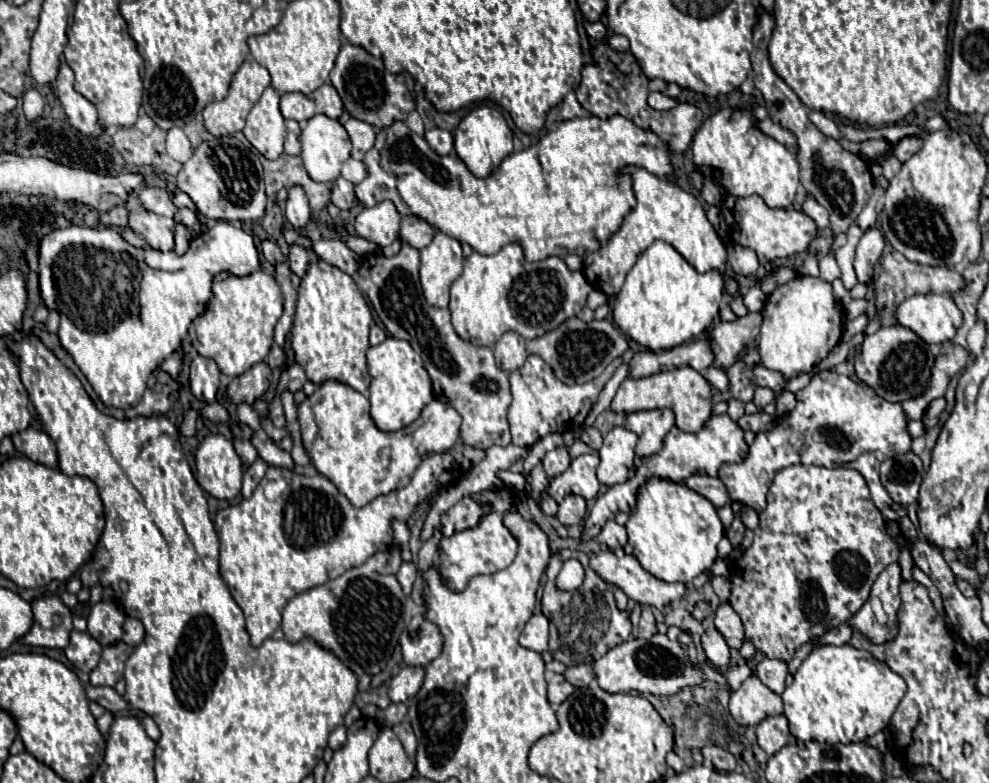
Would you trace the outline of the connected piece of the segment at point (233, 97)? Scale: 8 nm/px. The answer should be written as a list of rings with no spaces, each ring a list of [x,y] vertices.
[[[244,61],[242,67],[238,69],[238,73],[234,75],[232,83],[230,83],[230,93],[226,99],[222,101],[214,101],[208,103],[204,107],[204,127],[214,135],[214,137],[224,137],[224,135],[232,135],[236,131],[244,129],[244,121],[248,111],[254,107],[254,103],[260,99],[262,91],[270,85],[270,73],[266,67],[262,67],[256,61]]]

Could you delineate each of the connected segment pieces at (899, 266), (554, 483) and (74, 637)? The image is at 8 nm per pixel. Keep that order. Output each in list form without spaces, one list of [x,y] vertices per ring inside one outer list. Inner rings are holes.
[[[892,251],[880,259],[880,269],[874,277],[874,295],[876,295],[876,313],[882,319],[882,327],[896,325],[896,307],[918,293],[956,293],[966,287],[966,279],[954,267],[926,267],[920,263],[908,261],[902,253]]]
[[[580,455],[572,461],[572,465],[558,477],[550,479],[548,495],[558,503],[564,495],[582,495],[584,499],[594,499],[598,495],[600,483],[596,479],[598,455]]]
[[[72,631],[70,635],[70,645],[66,647],[66,657],[76,669],[94,669],[96,663],[100,661],[102,645],[92,639],[90,633],[82,631]]]

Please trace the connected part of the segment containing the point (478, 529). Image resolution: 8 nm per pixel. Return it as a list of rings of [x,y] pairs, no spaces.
[[[502,487],[502,489],[490,489],[490,491],[474,493],[472,499],[480,505],[488,505],[490,511],[486,515],[482,515],[482,519],[478,521],[476,527],[458,531],[452,537],[442,537],[440,543],[438,543],[438,549],[440,549],[440,563],[438,563],[440,577],[442,577],[444,585],[448,589],[456,591],[456,593],[464,591],[472,577],[490,575],[490,573],[496,573],[496,571],[508,567],[514,561],[516,551],[518,551],[516,537],[504,525],[504,513],[512,511],[512,505],[514,505],[512,503],[514,501],[512,493],[506,487]]]

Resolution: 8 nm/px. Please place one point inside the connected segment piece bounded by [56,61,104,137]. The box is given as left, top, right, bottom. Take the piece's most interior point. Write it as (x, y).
(82, 115)

